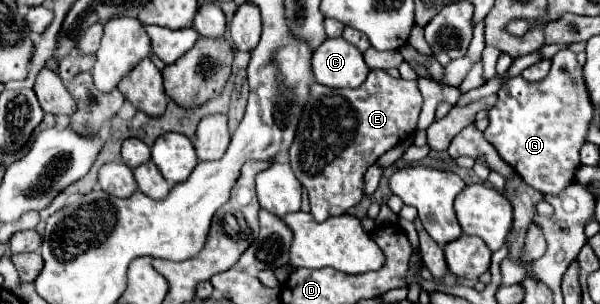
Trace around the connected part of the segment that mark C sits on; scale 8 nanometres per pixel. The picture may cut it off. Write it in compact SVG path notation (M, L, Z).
M327 38L313 50L313 74L319 84L329 88L359 88L369 74L369 66L351 42Z

